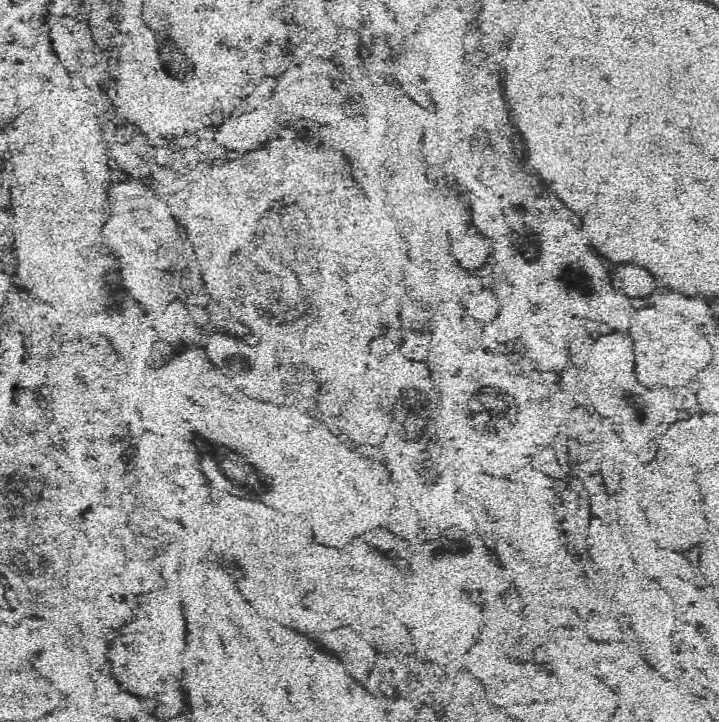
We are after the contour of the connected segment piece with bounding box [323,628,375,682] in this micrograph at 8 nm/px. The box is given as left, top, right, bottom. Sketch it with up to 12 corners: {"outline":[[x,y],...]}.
{"outline":[[349,628],[323,636],[323,646],[359,682],[375,664],[371,648]]}

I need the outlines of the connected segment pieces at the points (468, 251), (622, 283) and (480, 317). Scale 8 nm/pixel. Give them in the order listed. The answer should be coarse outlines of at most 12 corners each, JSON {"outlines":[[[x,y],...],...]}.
{"outlines":[[[467,234],[451,246],[467,272],[483,266],[489,254],[479,234]],[[629,262],[615,270],[613,290],[625,298],[649,292],[651,274]],[[489,288],[469,292],[467,310],[481,324],[493,322],[499,302]]]}

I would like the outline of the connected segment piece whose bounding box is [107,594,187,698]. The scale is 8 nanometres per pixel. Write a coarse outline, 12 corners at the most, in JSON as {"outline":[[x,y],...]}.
{"outline":[[175,596],[145,606],[109,674],[133,696],[183,676],[185,620]]}

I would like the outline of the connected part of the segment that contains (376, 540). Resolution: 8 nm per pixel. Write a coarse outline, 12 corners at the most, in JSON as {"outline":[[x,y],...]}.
{"outline":[[375,528],[361,538],[387,552],[393,548],[393,534],[387,528]]}

